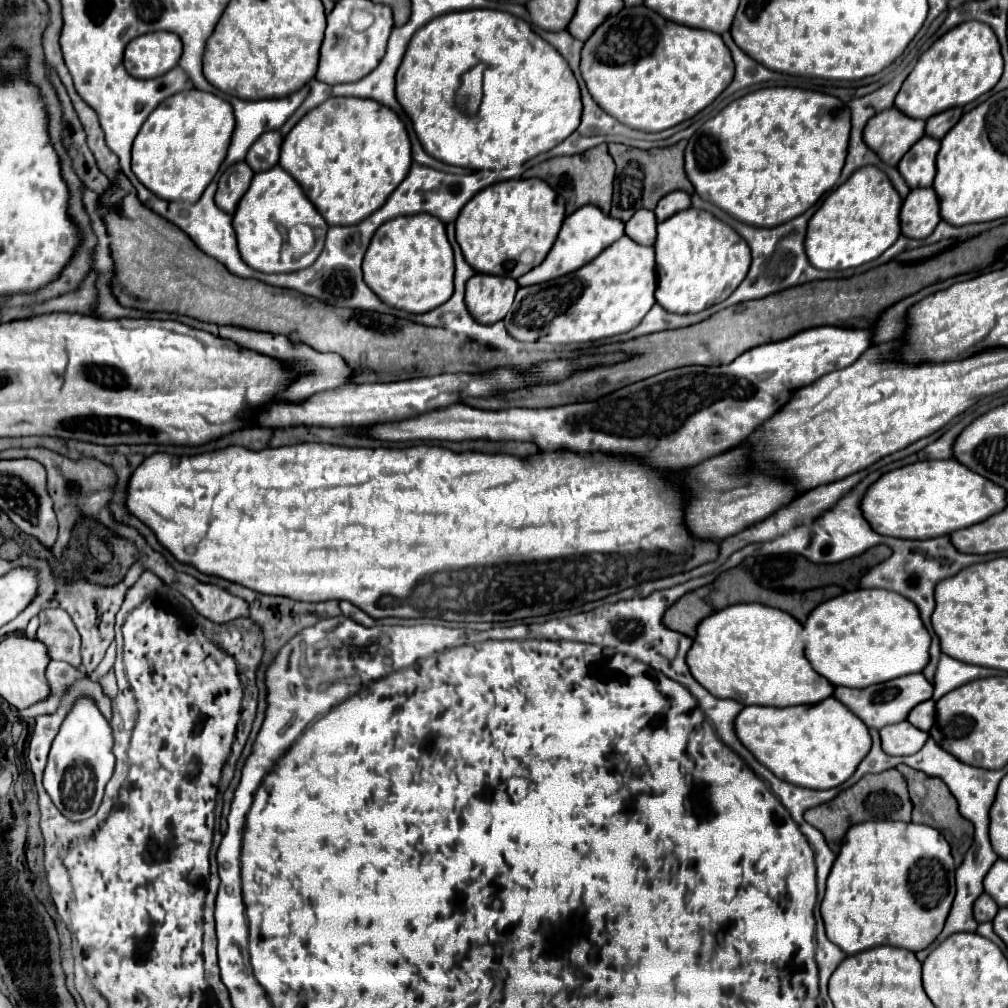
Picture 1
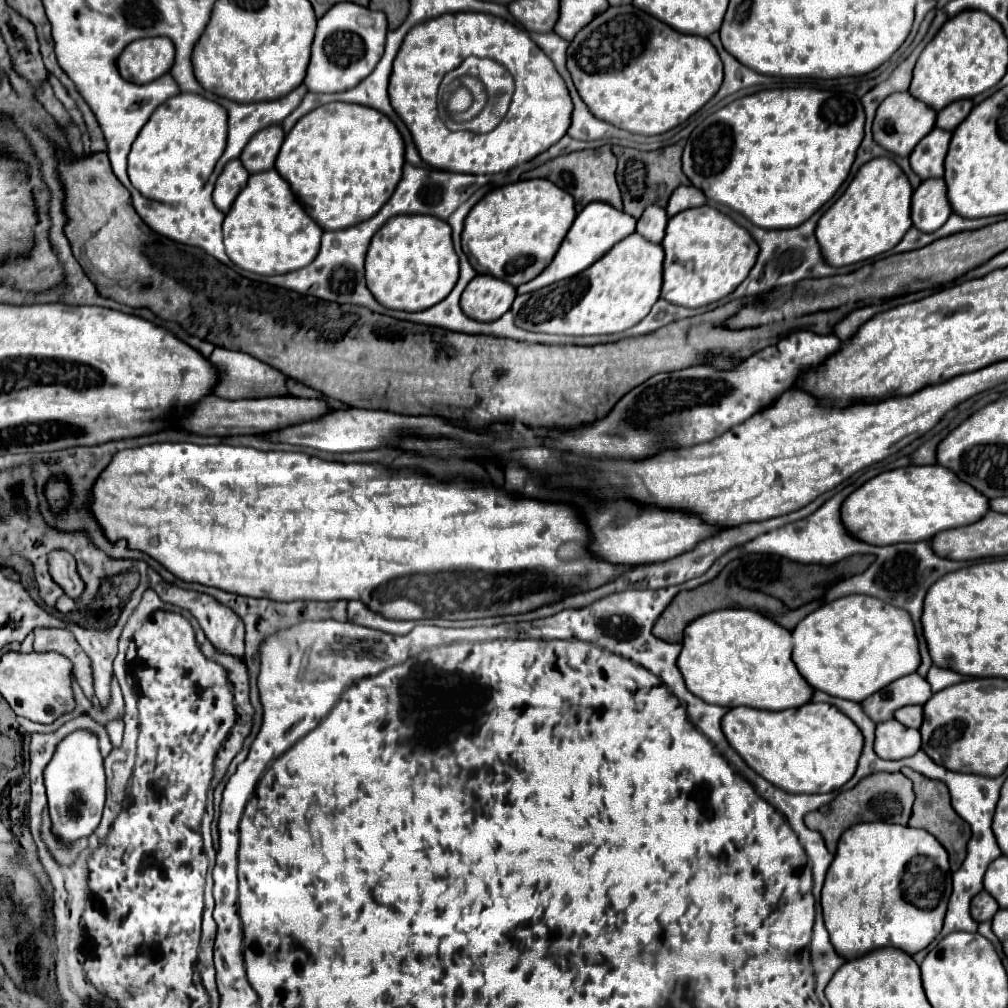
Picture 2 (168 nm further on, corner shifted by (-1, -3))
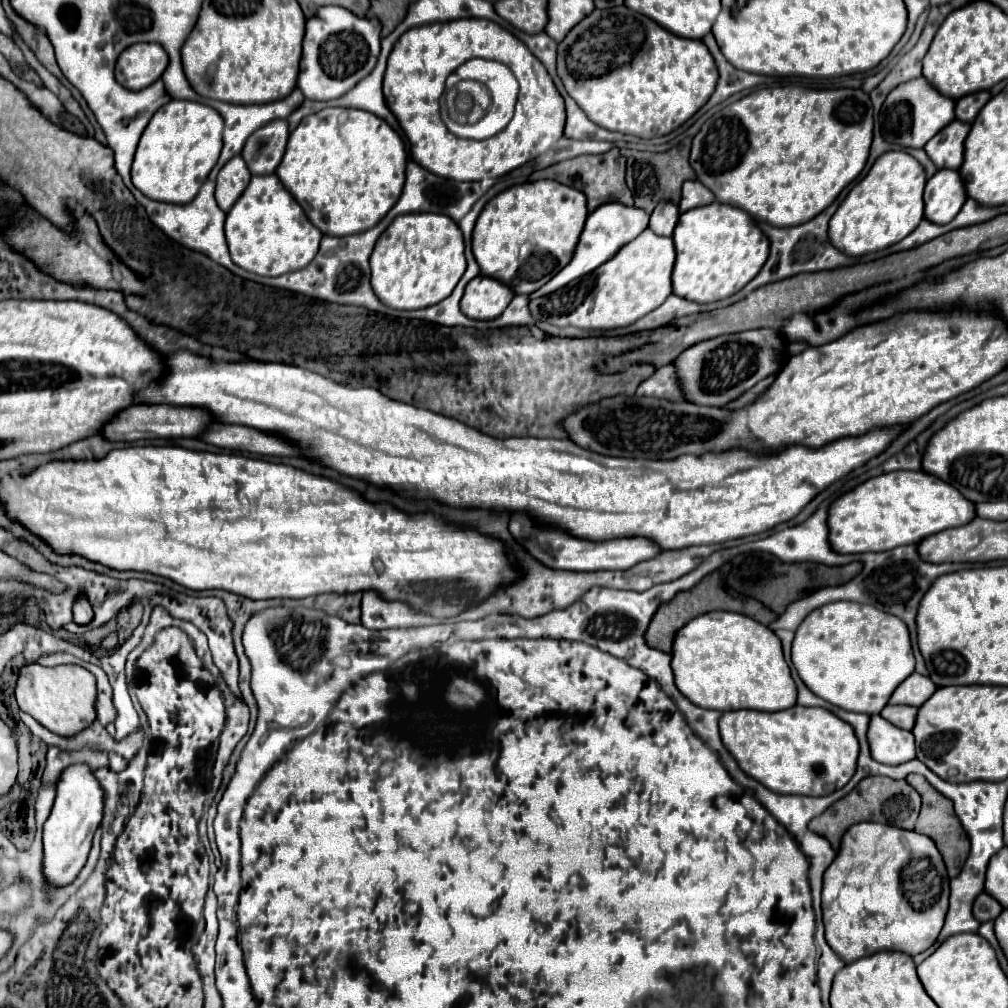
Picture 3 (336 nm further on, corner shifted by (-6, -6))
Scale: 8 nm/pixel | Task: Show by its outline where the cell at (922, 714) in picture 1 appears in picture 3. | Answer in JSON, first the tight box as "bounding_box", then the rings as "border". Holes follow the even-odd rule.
{"bounding_box":[880,704,918,730],"border":[[[888,704],[888,706],[884,706],[880,716],[902,730],[912,730],[914,722],[916,722],[916,714],[918,714],[918,710],[914,706],[890,706]]]}

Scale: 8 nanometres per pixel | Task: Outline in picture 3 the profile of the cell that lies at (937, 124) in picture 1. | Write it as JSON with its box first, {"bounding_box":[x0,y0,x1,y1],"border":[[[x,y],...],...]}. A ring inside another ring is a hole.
{"bounding_box":[956,92,990,122],"border":[[[982,92],[982,94],[968,94],[966,98],[960,98],[956,102],[956,120],[960,122],[972,122],[976,118],[976,114],[980,112],[980,108],[990,100],[990,92]]]}

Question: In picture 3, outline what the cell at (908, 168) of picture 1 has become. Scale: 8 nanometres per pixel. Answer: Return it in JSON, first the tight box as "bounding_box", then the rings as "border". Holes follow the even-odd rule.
{"bounding_box":[926,122,970,170],"border":[[[950,122],[946,128],[942,128],[926,146],[928,158],[934,162],[938,170],[958,170],[962,164],[964,154],[964,138],[970,130],[970,124],[966,122]]]}

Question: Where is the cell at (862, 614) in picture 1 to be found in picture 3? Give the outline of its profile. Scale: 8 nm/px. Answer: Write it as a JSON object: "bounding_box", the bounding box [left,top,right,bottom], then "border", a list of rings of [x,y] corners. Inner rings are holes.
{"bounding_box":[792,602,916,716],"border":[[[832,602],[808,614],[806,620],[798,626],[792,642],[792,664],[798,676],[802,678],[802,682],[816,696],[844,710],[864,712],[872,716],[872,714],[880,714],[894,688],[914,672],[916,660],[912,654],[908,626],[898,616],[876,610],[870,604]]]}

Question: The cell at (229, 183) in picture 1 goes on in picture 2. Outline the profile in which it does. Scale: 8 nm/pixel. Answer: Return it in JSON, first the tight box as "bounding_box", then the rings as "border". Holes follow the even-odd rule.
{"bounding_box":[213,159,249,213],"border":[[[233,159],[225,165],[221,175],[217,177],[215,191],[213,191],[213,203],[217,205],[219,211],[227,213],[231,209],[239,191],[247,185],[247,179],[249,179],[249,173],[245,171],[239,159]]]}

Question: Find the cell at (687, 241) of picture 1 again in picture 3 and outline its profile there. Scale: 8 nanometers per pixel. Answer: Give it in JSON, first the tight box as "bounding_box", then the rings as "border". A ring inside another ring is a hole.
{"bounding_box":[672,202,770,304],"border":[[[720,202],[684,212],[672,240],[676,246],[672,290],[676,296],[700,304],[716,302],[742,290],[760,272],[770,248],[768,238],[746,212]]]}

